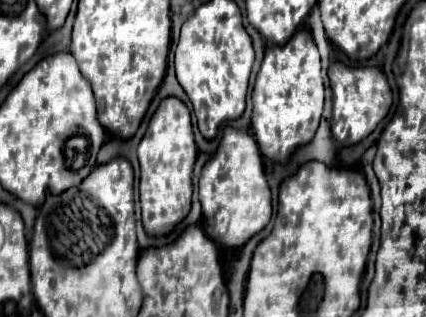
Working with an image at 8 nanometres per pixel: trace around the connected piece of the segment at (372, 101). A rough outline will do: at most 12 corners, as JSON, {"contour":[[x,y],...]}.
{"contour":[[329,68],[333,138],[359,144],[389,114],[379,68]]}

